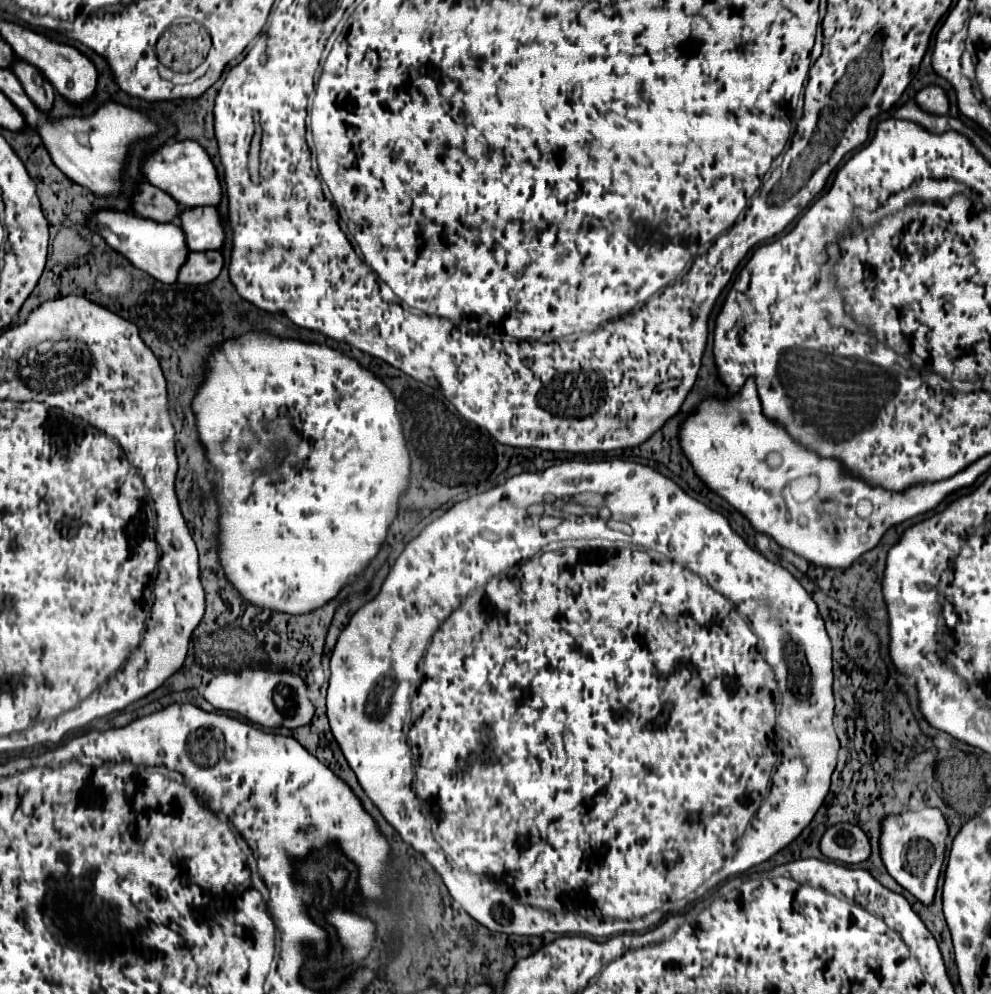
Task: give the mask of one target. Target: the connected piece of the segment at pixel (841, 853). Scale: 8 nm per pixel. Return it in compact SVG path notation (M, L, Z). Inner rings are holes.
M836 823L824 831L820 839L820 851L832 861L854 865L868 859L870 843L858 825Z

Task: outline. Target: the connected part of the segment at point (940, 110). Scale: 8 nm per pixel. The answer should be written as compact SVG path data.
M924 87L916 95L916 103L924 113L934 113L934 115L946 115L948 113L948 99L946 93L940 87Z

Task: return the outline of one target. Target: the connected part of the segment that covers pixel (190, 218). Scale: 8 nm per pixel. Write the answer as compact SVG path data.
M180 207L178 219L190 251L208 251L222 247L224 229L216 207Z

